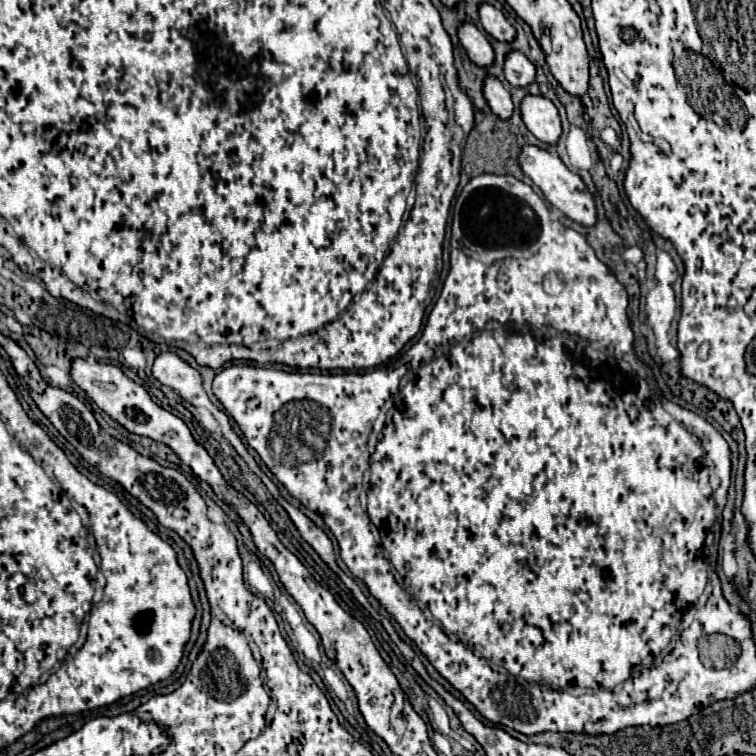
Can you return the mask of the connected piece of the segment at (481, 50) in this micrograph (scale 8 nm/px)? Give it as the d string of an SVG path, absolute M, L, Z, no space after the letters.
M464 23L464 25L458 29L458 37L460 37L460 43L464 45L464 49L468 51L468 57L470 57L476 65L488 67L488 65L494 63L494 49L492 49L492 45L490 45L488 39L484 37L484 33L480 33L474 25Z

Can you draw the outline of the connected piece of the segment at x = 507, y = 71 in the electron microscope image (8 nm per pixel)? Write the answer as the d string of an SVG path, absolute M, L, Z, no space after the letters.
M512 51L504 63L504 75L512 87L528 87L536 81L536 67L526 55Z

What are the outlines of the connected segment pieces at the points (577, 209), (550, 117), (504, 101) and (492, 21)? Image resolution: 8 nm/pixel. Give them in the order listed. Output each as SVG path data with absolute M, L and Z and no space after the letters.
M524 147L522 153L520 153L520 167L522 171L542 189L544 197L556 207L560 209L566 217L570 217L572 221L584 225L584 227L594 227L596 225L596 219L598 219L598 213L596 213L596 203L594 203L594 197L592 193L588 191L588 187L584 185L582 177L572 173L562 161L558 155L552 155L544 149L538 149L538 147Z
M528 95L522 101L522 119L536 139L548 145L556 145L562 135L562 123L556 105L546 97Z
M488 77L484 85L484 97L488 99L490 109L500 117L500 119L510 119L514 113L514 101L510 91L496 79Z
M484 3L480 5L480 21L488 35L492 35L496 41L512 43L516 39L516 29L508 23L508 19L498 11L496 7Z

